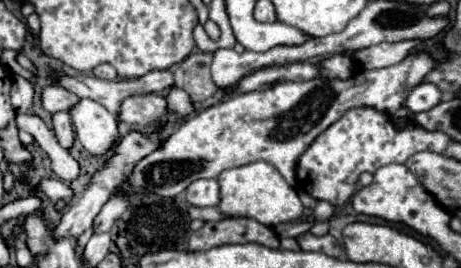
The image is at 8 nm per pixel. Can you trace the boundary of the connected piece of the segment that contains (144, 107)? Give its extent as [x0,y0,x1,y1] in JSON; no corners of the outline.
[117,94,167,124]

